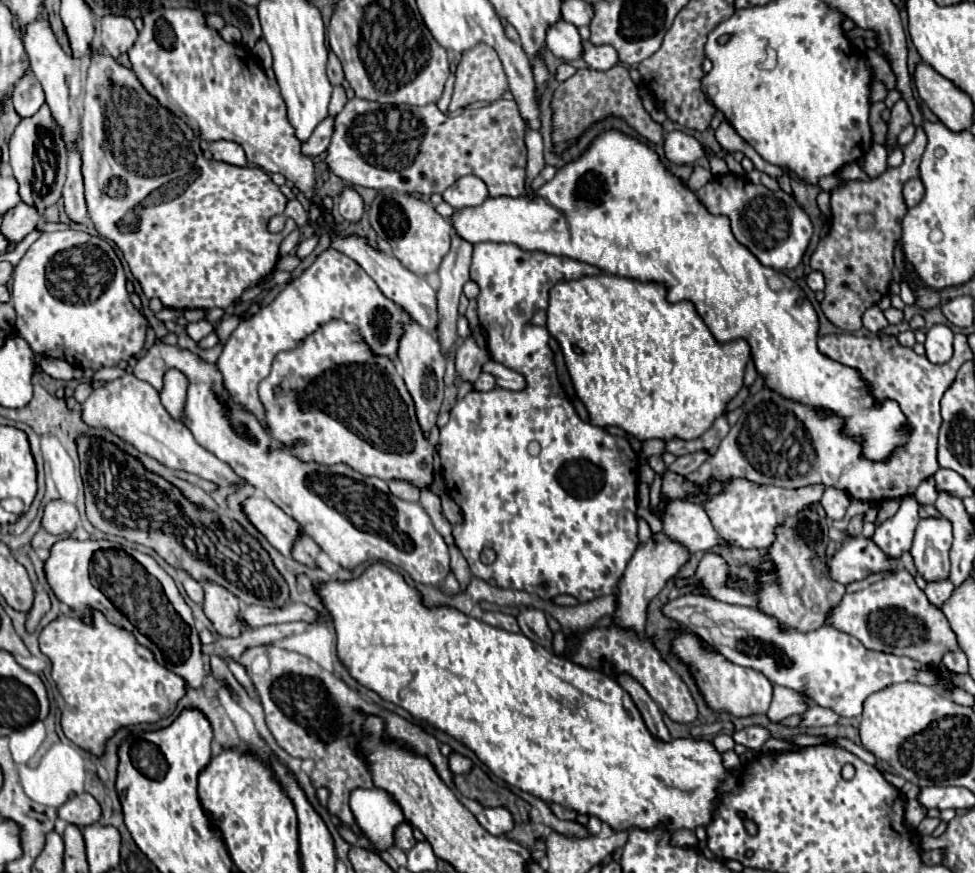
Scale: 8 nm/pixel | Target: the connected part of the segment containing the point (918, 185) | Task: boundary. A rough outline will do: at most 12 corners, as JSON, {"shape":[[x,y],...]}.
{"shape":[[911,178],[903,186],[907,208],[921,202],[925,194],[921,178]]}

